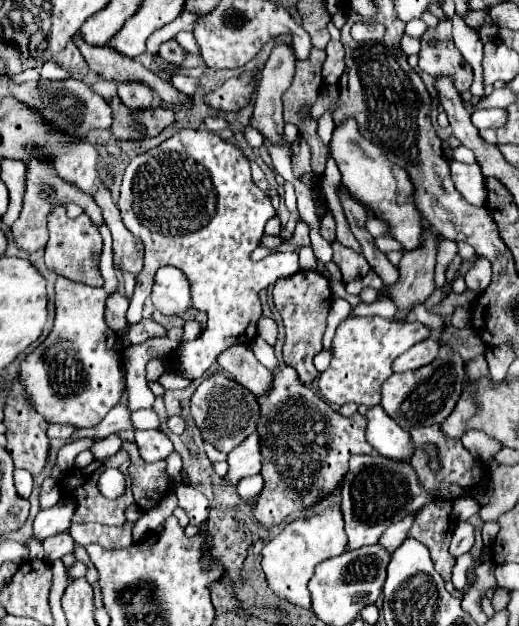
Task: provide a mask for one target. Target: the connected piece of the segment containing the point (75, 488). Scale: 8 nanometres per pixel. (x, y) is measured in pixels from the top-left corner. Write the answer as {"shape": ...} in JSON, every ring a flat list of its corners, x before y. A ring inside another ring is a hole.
{"shape":[[120,449,116,455,112,455,112,457,104,459,104,461,98,461,98,459,96,459,96,461,92,461,92,463,90,463,88,467,84,467,84,469,74,469,74,471,68,475,68,479,60,481,62,493,68,495,68,497,72,497,72,499,76,499,76,513,74,513,74,517,72,517,72,523,90,523,90,521,98,521,98,523,102,523,102,525,124,525,124,523,126,523,124,511,126,511,128,505,134,503,134,497,132,497,132,491,130,491,128,465,130,465,130,457,128,457,128,453,126,453,124,449],[110,467,120,469,120,471,124,473,124,477,126,477,126,493,124,493,122,497,118,497,118,499,106,499,106,497,100,493,100,489,98,489,98,479,100,479,100,475,102,475,106,469,110,469]]}

